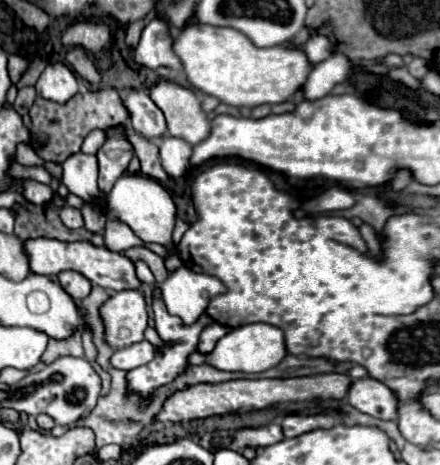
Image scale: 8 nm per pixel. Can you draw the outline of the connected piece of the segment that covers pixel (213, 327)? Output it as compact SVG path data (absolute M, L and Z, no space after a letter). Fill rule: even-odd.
M212 322L208 326L204 326L202 334L200 334L200 346L198 346L198 352L210 352L210 348L214 348L214 344L228 332L226 326L218 324L218 322Z

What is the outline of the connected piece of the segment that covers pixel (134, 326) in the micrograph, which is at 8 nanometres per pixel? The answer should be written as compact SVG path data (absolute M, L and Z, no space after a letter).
M122 290L100 306L104 322L104 340L110 348L126 348L144 340L148 326L146 302L140 290Z

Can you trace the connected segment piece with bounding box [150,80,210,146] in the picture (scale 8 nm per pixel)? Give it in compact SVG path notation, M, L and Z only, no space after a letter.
M162 80L150 88L150 98L164 112L170 136L178 136L192 146L208 138L210 120L192 90Z

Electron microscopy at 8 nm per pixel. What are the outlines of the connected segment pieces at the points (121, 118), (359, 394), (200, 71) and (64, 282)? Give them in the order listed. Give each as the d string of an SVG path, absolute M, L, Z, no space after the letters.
M104 88L98 92L84 92L84 94L76 94L72 96L68 102L58 104L58 102L50 102L50 100L42 100L36 98L34 106L30 108L30 118L32 118L32 134L40 140L40 150L38 154L44 160L52 160L52 162L64 162L68 156L80 152L82 140L84 136L94 130L110 130L110 128L118 128L124 126L128 120L128 110L122 104L118 92L114 88Z
M374 378L356 380L348 392L348 404L382 420L398 418L398 394Z
M188 24L174 42L174 52L184 64L188 82L208 96L216 96L230 106L262 106L280 104L300 90L312 70L302 48L254 46L242 32L234 28L210 28L208 24Z
M60 272L58 274L58 282L60 286L74 298L74 300L82 300L90 294L90 280L86 280L86 276L82 276L80 272Z

